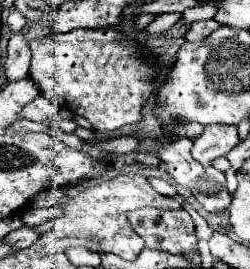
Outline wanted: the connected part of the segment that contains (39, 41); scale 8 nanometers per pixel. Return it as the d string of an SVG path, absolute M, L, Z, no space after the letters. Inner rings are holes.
M95 28L95 30L71 30L65 34L49 32L45 36L37 36L31 42L33 62L29 68L29 76L37 82L41 94L49 98L59 108L65 108L77 116L87 118L93 128L101 134L113 134L121 130L121 124L135 124L141 120L141 106L151 94L151 78L155 68L151 66L151 58L145 52L137 50L131 42L119 44L119 32L115 28Z

